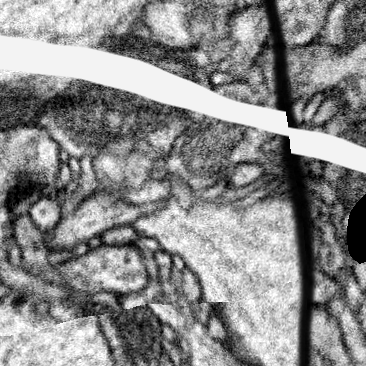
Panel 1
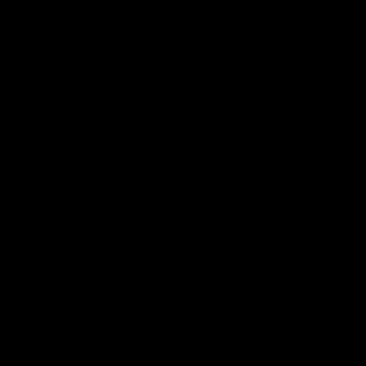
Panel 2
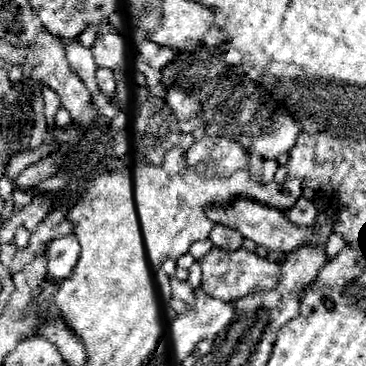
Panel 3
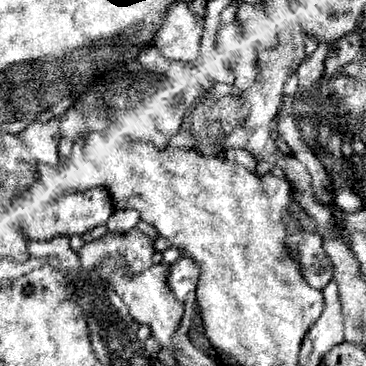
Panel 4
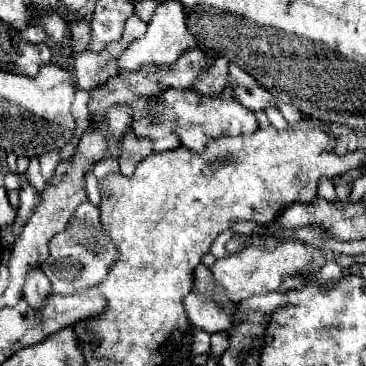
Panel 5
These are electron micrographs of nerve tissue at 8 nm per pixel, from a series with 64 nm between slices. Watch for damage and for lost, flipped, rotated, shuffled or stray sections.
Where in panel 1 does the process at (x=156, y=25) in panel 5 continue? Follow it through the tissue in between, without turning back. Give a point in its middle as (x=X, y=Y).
(x=167, y=20)

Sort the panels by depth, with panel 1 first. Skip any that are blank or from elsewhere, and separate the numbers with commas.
1, 3, 4, 5

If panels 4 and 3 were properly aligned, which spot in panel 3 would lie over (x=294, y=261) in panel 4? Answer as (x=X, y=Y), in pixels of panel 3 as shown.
(x=91, y=252)

